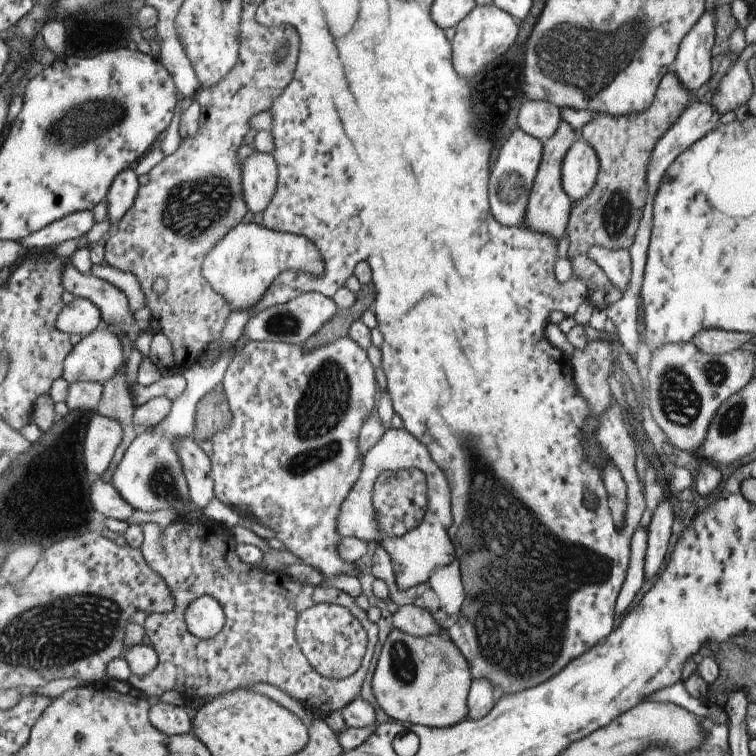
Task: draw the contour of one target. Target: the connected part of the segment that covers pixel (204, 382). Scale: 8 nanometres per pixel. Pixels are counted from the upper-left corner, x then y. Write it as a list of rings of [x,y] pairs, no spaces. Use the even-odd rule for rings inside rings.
[[[234,343],[227,352],[223,352],[219,356],[211,368],[206,369],[195,363],[191,368],[183,371],[185,390],[181,392],[180,396],[171,400],[167,416],[161,422],[157,422],[155,426],[144,431],[140,430],[133,438],[123,457],[119,460],[119,464],[115,466],[115,470],[111,470],[111,478],[109,478],[109,484],[115,488],[119,497],[123,498],[123,502],[127,502],[129,508],[145,513],[159,510],[173,510],[176,513],[181,512],[187,502],[191,502],[187,482],[185,482],[173,442],[177,442],[177,438],[181,440],[181,438],[187,438],[192,434],[197,402],[209,390],[220,385],[225,370],[237,351]]]

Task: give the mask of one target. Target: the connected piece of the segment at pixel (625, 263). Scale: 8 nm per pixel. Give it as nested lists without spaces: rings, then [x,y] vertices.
[[[591,246],[587,256],[603,270],[605,277],[619,290],[623,291],[630,276],[630,257],[625,248],[602,248]]]

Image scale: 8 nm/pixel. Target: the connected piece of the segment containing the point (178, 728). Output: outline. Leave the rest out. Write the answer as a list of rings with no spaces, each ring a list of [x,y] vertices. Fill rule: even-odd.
[[[153,704],[148,709],[149,723],[155,730],[166,736],[183,735],[192,731],[192,722],[184,707],[173,704]]]

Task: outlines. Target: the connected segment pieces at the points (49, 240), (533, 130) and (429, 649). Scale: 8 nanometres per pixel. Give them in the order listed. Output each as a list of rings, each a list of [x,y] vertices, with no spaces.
[[[89,210],[77,211],[63,216],[60,220],[47,224],[39,231],[33,232],[19,240],[19,244],[29,250],[52,249],[55,245],[62,244],[65,240],[74,240],[87,234],[95,224]]]
[[[525,100],[519,112],[515,126],[541,142],[549,139],[562,120],[559,108],[545,100]]]
[[[392,629],[380,649],[370,688],[379,708],[393,720],[403,724],[440,728],[455,725],[467,716],[466,698],[471,672],[464,657],[444,634],[415,637]]]

